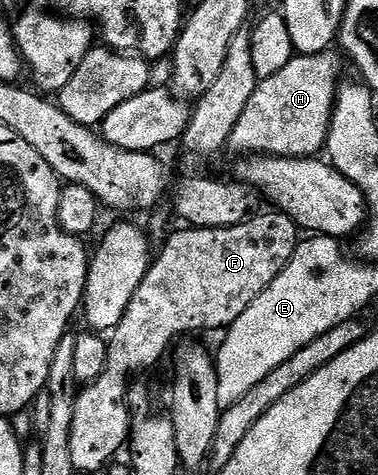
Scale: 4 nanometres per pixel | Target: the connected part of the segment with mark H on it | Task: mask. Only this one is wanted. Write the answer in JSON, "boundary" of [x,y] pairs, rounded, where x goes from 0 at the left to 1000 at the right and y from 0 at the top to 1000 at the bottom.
{"boundary":[[[889,107],[862,112],[796,112],[757,133],[757,141],[728,147],[725,158],[680,177],[661,217],[640,234],[630,259],[603,293],[603,305],[627,314],[635,326],[706,326],[712,331],[823,331],[868,303],[868,261],[878,255],[878,227],[889,223],[889,189],[902,177],[899,120]]]}

